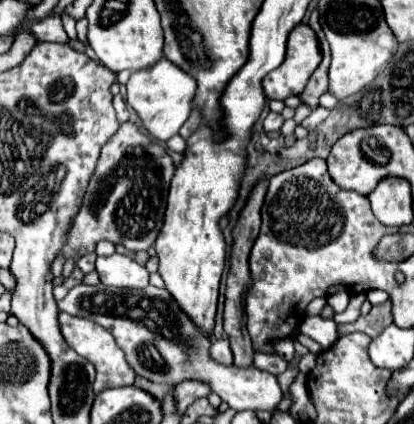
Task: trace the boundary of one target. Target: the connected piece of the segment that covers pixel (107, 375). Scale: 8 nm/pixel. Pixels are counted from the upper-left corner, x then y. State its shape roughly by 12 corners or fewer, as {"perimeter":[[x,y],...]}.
{"perimeter":[[59,313],[61,333],[97,371],[95,393],[135,383],[113,335]]}

